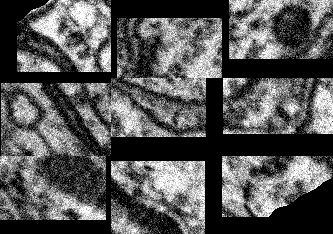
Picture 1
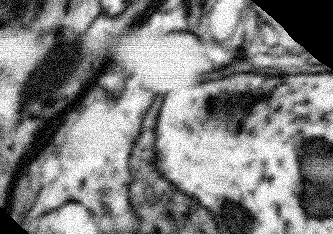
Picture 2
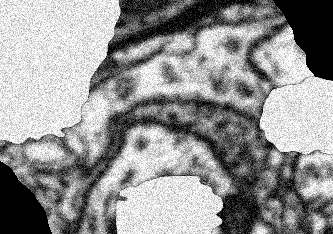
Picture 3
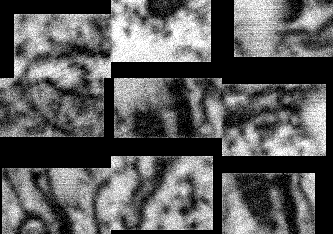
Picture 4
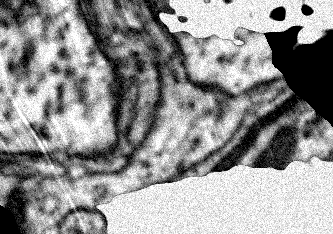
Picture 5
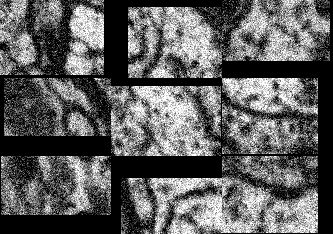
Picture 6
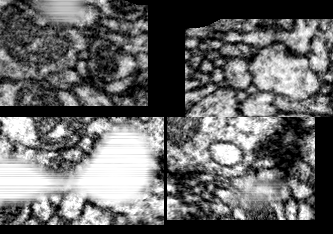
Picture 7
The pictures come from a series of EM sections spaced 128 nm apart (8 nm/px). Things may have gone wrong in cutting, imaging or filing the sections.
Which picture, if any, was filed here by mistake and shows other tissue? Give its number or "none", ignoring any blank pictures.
7

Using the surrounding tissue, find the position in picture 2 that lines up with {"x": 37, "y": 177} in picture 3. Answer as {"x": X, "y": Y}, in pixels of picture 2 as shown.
{"x": 250, "y": 28}

